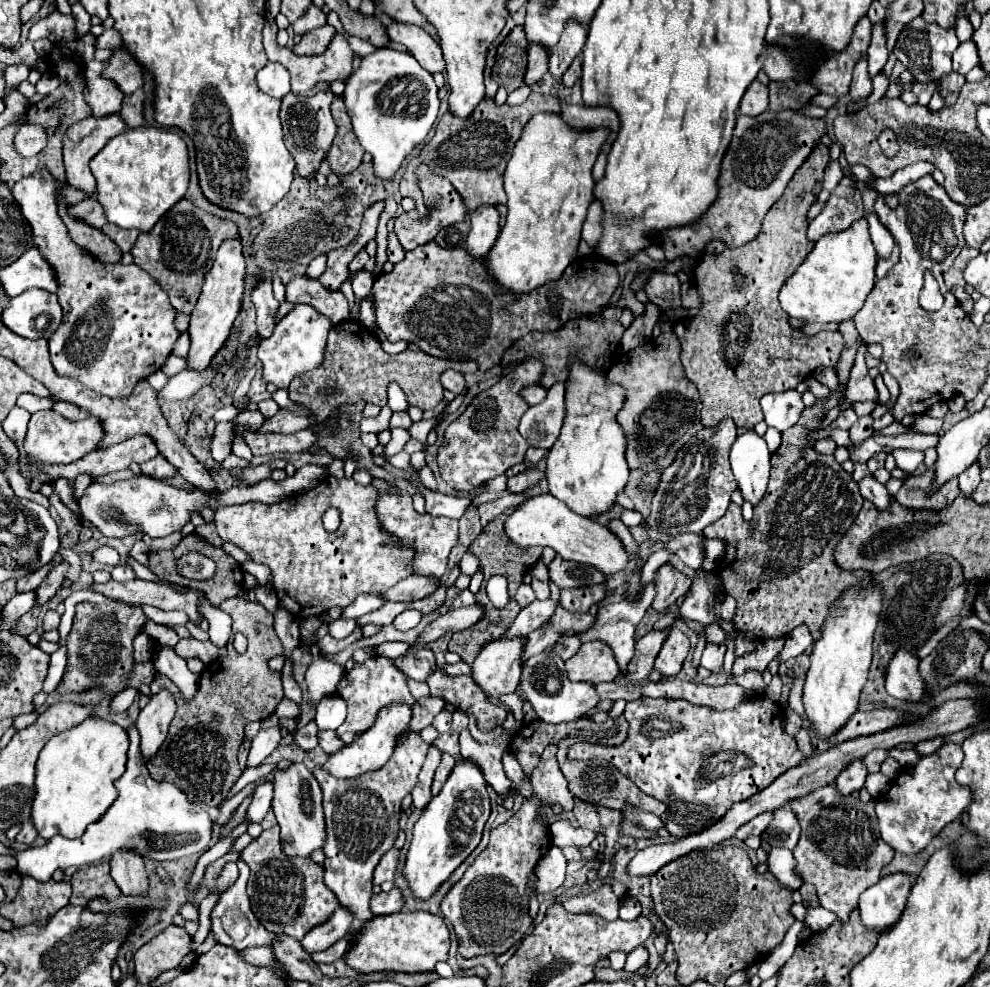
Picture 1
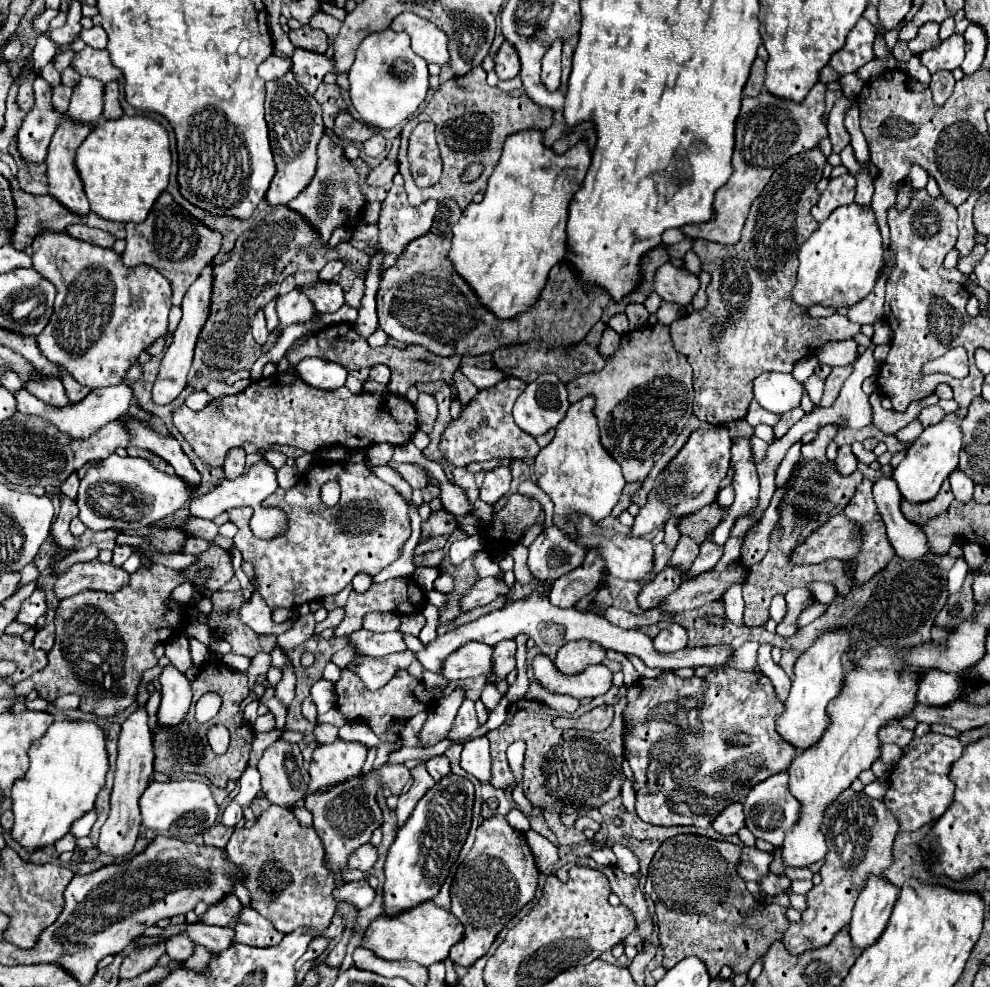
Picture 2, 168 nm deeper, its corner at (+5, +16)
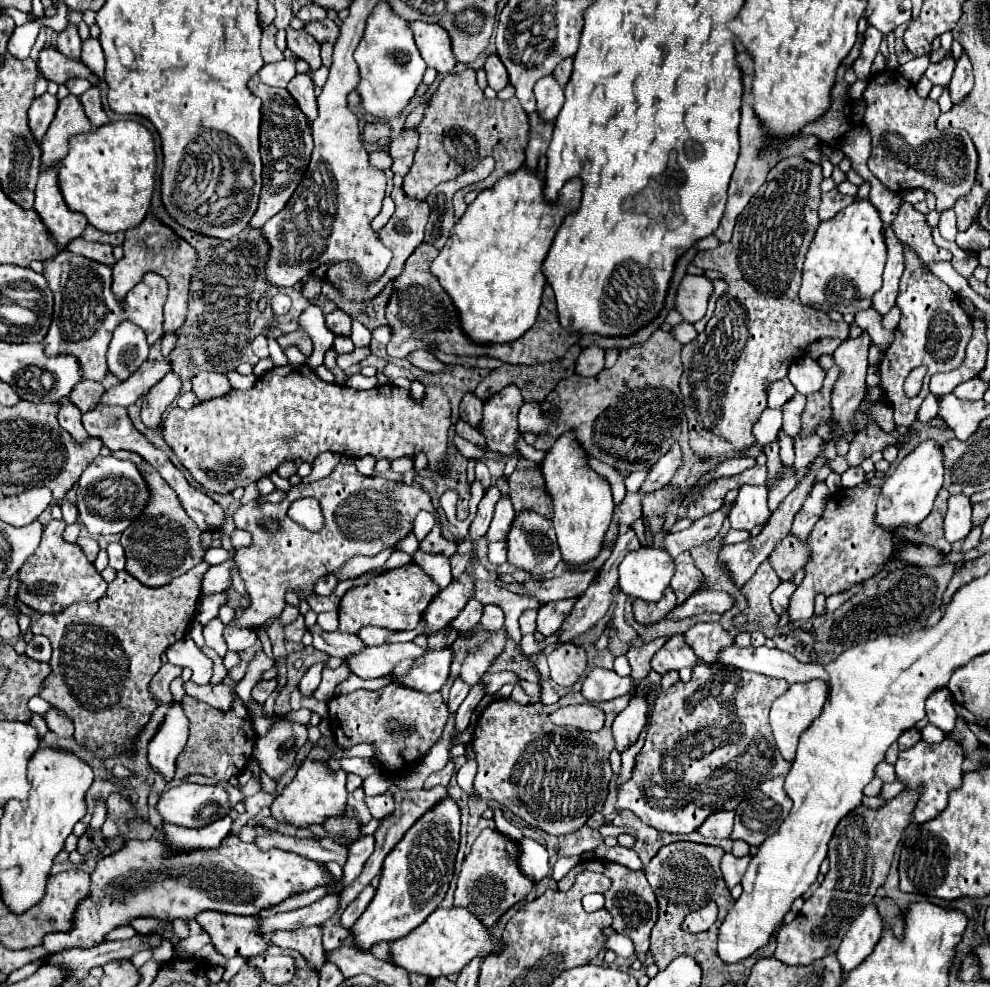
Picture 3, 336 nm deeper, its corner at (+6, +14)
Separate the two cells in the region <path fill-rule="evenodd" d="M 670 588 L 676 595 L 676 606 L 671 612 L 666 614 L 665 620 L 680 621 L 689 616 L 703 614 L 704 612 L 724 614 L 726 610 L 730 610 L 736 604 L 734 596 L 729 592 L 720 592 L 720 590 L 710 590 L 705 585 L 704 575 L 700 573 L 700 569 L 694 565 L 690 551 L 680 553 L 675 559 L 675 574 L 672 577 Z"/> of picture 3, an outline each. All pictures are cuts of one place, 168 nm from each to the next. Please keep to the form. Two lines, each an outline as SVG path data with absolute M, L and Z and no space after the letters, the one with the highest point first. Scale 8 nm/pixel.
M690 551L680 553L675 559L675 574L670 583L670 588L676 595L676 605L683 605L688 597L705 587L704 575L694 565Z
M705 589L698 590L684 601L683 605L676 605L671 612L666 614L665 620L680 621L689 616L703 614L704 612L724 614L736 604L734 596L729 592Z

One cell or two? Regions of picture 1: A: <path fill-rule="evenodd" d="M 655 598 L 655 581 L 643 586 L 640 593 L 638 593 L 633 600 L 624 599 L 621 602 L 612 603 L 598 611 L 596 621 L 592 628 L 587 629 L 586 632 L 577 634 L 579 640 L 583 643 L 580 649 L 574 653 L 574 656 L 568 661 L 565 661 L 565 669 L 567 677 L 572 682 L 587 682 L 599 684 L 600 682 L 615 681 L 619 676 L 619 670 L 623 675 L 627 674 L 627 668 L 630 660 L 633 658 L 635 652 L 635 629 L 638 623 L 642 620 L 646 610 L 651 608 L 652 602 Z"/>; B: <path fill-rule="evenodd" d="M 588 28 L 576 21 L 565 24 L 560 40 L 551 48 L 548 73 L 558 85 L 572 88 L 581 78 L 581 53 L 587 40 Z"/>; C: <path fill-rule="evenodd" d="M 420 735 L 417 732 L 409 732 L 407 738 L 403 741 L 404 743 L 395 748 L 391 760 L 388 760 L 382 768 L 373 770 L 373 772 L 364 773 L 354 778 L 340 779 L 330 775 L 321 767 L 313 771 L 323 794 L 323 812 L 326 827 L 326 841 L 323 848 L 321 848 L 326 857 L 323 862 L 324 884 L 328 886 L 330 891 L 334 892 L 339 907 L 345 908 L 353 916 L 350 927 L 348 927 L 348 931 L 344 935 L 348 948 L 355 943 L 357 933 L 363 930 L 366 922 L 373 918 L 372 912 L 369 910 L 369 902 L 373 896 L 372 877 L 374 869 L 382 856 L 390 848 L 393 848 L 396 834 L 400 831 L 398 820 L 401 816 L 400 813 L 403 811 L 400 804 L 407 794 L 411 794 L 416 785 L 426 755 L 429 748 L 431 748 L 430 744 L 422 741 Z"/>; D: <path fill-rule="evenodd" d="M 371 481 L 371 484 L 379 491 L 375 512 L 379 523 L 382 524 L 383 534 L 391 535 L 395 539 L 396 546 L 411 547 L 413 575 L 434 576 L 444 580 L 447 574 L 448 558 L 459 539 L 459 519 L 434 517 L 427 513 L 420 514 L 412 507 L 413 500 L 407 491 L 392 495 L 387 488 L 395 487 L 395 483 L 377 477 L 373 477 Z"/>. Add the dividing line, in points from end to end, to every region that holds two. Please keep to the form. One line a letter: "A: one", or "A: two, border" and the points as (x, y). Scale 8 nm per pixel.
A: two, border (583, 643), (593, 640), (604, 641), (610, 647), (619, 669)
B: two, border (579, 56), (563, 72), (561, 76), (562, 83)
C: one
D: one

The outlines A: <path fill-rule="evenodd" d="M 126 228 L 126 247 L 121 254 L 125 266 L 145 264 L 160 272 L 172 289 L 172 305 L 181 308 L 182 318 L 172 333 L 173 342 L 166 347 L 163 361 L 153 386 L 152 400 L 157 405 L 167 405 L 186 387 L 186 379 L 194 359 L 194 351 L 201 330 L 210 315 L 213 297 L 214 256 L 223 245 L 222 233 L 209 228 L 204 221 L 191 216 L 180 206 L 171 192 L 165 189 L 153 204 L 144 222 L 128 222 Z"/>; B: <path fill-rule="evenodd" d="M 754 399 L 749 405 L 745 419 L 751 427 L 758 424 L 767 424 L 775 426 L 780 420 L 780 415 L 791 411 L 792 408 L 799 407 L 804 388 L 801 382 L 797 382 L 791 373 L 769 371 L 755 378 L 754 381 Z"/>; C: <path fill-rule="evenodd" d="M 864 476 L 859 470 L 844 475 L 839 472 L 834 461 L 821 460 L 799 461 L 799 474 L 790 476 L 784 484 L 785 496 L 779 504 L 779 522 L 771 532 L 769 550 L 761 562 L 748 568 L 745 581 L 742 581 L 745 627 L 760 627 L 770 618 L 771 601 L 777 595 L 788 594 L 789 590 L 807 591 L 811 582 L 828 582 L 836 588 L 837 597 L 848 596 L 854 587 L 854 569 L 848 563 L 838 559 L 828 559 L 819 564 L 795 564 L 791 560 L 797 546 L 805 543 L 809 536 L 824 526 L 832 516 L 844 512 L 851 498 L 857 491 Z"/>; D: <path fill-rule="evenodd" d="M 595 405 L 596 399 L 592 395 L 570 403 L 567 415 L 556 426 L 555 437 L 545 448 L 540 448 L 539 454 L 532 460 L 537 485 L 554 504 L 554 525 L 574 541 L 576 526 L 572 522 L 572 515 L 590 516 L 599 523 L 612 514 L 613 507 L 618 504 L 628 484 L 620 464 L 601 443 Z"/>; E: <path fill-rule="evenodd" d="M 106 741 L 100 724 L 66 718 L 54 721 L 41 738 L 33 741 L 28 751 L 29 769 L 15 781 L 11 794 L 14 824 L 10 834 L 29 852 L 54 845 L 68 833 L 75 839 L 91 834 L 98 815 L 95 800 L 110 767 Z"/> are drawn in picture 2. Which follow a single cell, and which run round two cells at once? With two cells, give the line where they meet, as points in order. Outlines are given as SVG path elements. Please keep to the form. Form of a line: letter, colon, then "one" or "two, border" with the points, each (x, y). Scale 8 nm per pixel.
A: two, border (213, 261), (211, 260), (192, 281), (182, 298), (180, 306)
B: two, border (754, 398), (766, 410), (779, 415)
C: one
D: one
E: two, border (93, 807), (71, 823), (69, 827), (70, 832)

